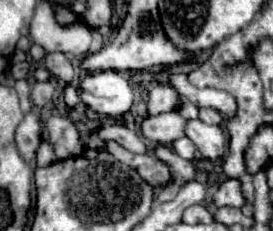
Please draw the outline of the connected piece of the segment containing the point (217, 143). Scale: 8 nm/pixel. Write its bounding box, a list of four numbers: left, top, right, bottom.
[185,119,225,159]

